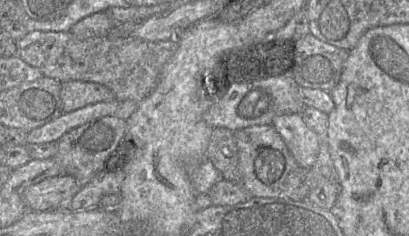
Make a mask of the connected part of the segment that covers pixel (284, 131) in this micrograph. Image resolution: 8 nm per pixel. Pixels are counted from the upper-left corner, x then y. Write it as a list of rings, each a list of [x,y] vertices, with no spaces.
[[[302,114],[277,116],[271,125],[301,167],[310,167],[315,163],[319,152],[319,137],[305,124]]]

